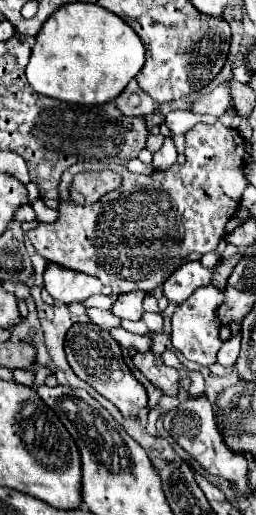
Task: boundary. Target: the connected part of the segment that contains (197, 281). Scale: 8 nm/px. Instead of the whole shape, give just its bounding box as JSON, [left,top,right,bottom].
[162,261,216,305]

